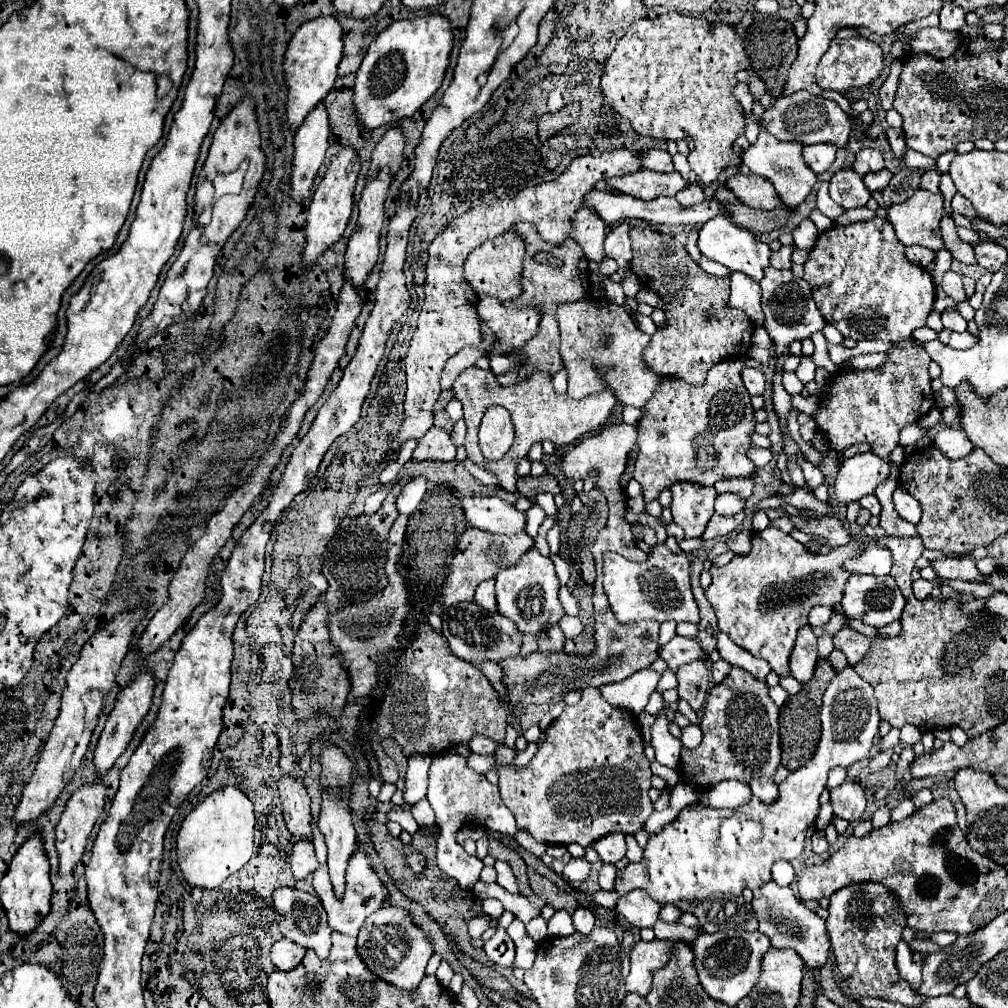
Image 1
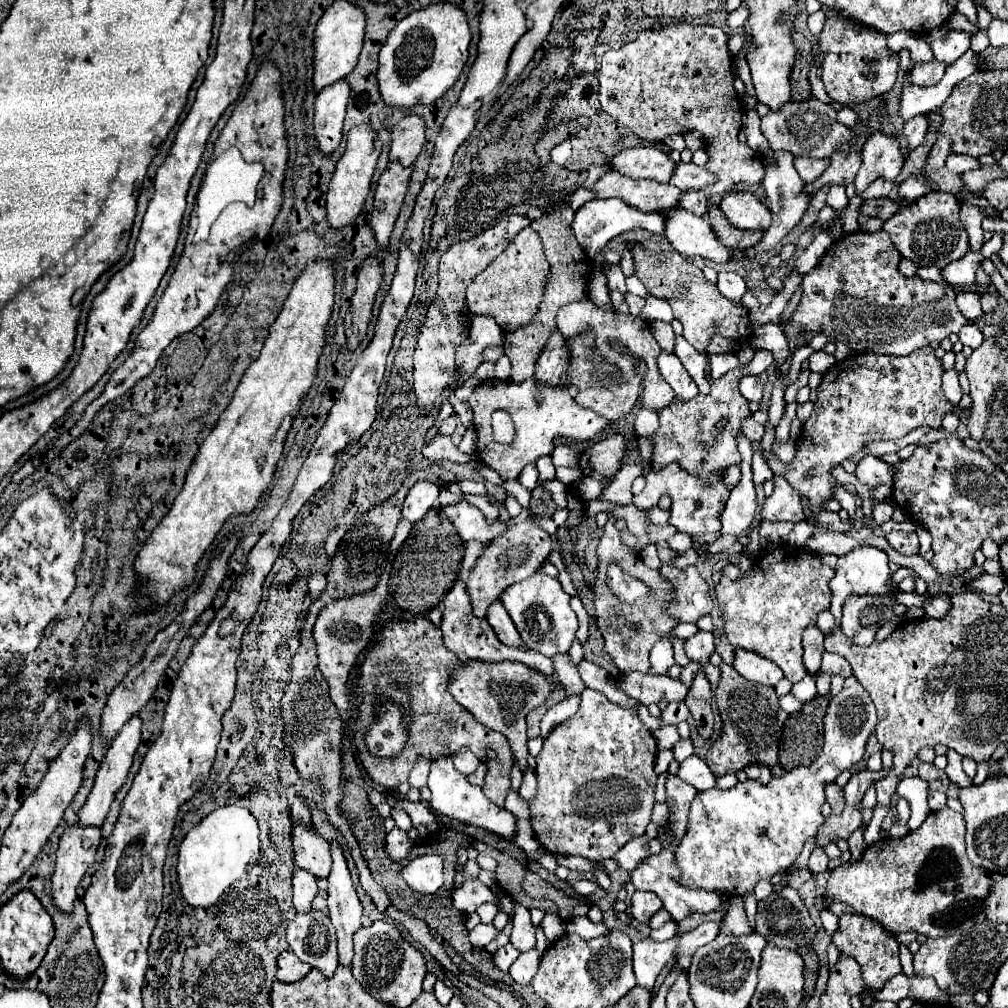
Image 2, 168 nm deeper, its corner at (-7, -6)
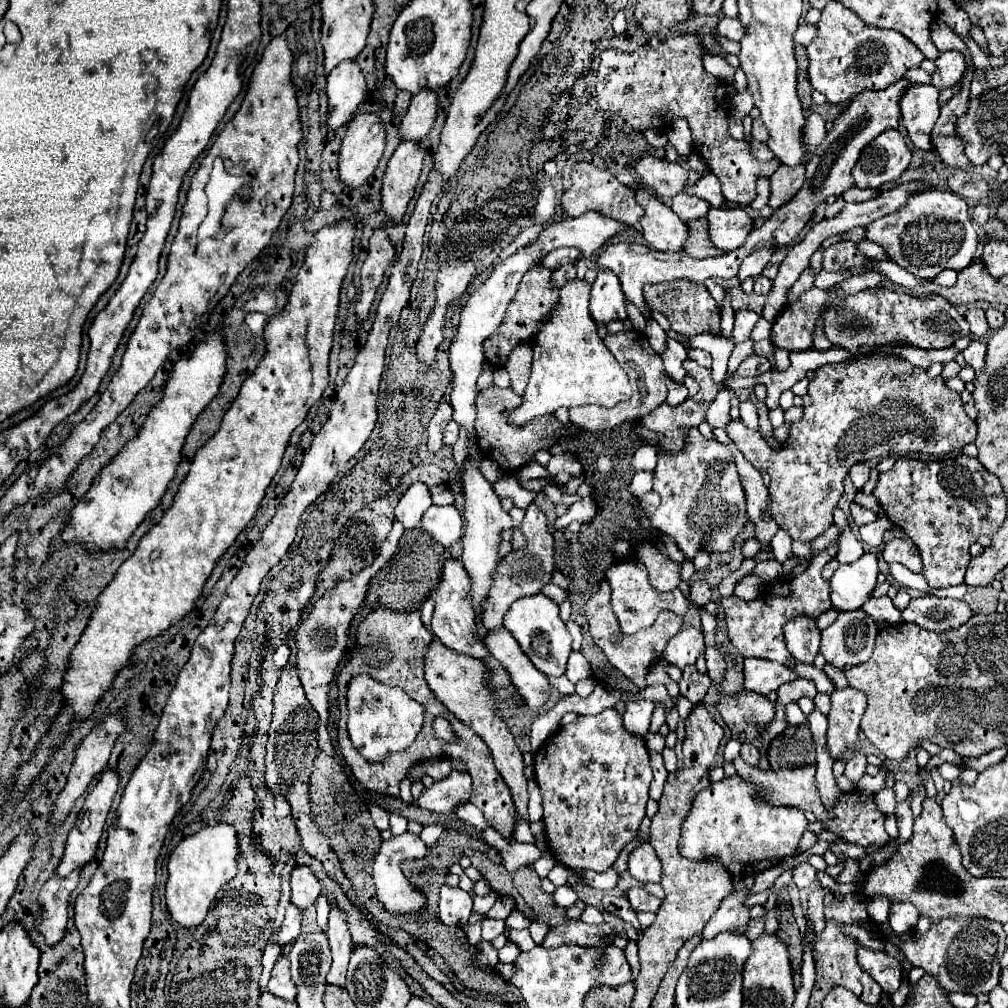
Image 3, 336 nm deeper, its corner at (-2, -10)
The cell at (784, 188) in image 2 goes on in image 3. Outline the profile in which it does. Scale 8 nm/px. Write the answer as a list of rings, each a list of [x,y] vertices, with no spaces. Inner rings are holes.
[[[766,249],[756,251],[754,255],[748,255],[748,257],[742,261],[742,265],[740,265],[738,281],[742,283],[742,281],[748,279],[748,277],[758,277],[758,275],[762,275],[762,269],[764,269],[766,263],[770,261],[770,257],[772,257],[772,251],[766,251]]]

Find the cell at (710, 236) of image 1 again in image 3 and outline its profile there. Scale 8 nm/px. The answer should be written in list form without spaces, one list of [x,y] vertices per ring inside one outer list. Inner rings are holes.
[[[636,189],[634,195],[644,209],[640,227],[648,247],[656,251],[670,251],[670,253],[682,251],[682,245],[688,235],[686,223],[646,189]]]

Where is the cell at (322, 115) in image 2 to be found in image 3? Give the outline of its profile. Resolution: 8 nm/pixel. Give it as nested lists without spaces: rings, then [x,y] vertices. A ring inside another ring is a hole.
[[[342,61],[328,73],[328,127],[346,125],[366,97],[366,79],[356,61]]]

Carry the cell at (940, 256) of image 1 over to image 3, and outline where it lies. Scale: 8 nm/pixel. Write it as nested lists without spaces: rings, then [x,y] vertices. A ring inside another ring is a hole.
[[[862,239],[862,241],[856,243],[856,247],[858,247],[858,251],[862,251],[866,257],[872,257],[872,259],[878,259],[878,261],[886,261],[886,255],[882,255],[882,249],[880,249],[876,243],[870,243],[870,241]]]

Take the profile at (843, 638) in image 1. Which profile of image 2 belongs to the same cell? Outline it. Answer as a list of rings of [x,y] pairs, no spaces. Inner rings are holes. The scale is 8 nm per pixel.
[[[823,653],[823,663],[821,663],[821,671],[829,673],[829,675],[853,675],[851,673],[851,665],[847,663],[847,659],[843,655],[837,655],[837,653]]]

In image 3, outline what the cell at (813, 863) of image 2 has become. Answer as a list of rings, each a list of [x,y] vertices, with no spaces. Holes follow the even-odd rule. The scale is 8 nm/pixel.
[[[802,863],[794,869],[794,883],[798,889],[808,889],[816,883],[816,869],[810,863]]]

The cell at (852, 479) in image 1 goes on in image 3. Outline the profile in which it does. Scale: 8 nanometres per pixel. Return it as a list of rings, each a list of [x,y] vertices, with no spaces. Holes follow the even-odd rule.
[[[856,463],[852,469],[850,469],[850,479],[852,483],[856,485],[856,489],[860,489],[870,477],[870,467],[864,465],[864,463]]]

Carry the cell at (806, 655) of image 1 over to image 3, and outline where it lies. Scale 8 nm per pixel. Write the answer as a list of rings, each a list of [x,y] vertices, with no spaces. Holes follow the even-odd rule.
[[[812,617],[792,619],[782,627],[782,631],[790,655],[798,663],[812,663],[820,647],[820,629],[816,625],[816,619]]]

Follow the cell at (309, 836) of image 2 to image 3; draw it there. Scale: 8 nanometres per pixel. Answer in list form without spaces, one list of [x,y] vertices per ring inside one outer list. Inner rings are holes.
[[[304,865],[294,867],[290,877],[290,903],[300,911],[304,911],[316,903],[318,895],[320,895],[320,881],[312,873],[312,869]]]

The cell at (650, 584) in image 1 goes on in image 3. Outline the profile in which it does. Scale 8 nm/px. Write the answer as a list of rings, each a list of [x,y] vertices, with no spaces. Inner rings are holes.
[[[692,581],[690,583],[690,597],[692,605],[698,605],[698,607],[704,607],[710,599],[712,599],[712,589],[706,581]]]

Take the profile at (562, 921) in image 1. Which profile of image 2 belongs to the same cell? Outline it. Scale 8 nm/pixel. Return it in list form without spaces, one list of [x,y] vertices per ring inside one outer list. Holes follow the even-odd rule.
[[[573,917],[567,921],[567,933],[577,933],[583,939],[593,939],[593,937],[601,937],[607,935],[607,927],[603,923],[595,925],[591,923],[587,917]]]

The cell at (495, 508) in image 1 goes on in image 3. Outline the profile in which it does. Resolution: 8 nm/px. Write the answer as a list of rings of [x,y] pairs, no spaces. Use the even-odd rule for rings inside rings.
[[[432,505],[426,515],[422,515],[422,529],[428,533],[436,543],[442,547],[450,547],[462,537],[462,515],[454,505],[448,507],[436,507]]]

